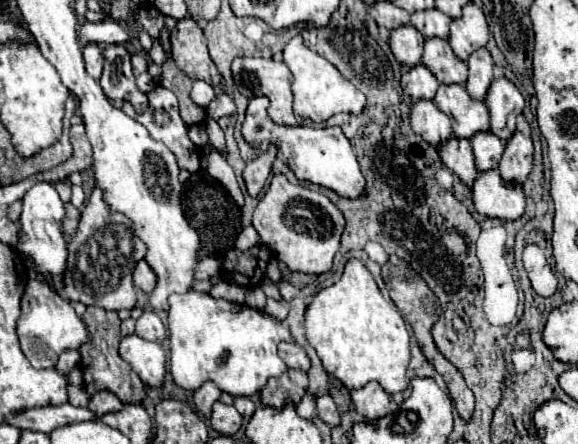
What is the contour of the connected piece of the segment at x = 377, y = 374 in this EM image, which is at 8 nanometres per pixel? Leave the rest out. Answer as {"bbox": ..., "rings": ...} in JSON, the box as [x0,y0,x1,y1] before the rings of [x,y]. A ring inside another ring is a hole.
{"bbox":[305,260,409,394],"rings":[[[349,260],[345,264],[345,272],[341,280],[329,288],[323,288],[313,298],[313,302],[305,312],[305,332],[309,344],[315,348],[317,356],[321,358],[325,372],[341,380],[349,390],[365,386],[371,380],[377,380],[387,394],[403,392],[407,388],[409,382],[405,378],[405,370],[409,364],[409,334],[405,322],[397,306],[381,294],[379,286],[375,284],[369,270],[363,266],[363,262]]]}

